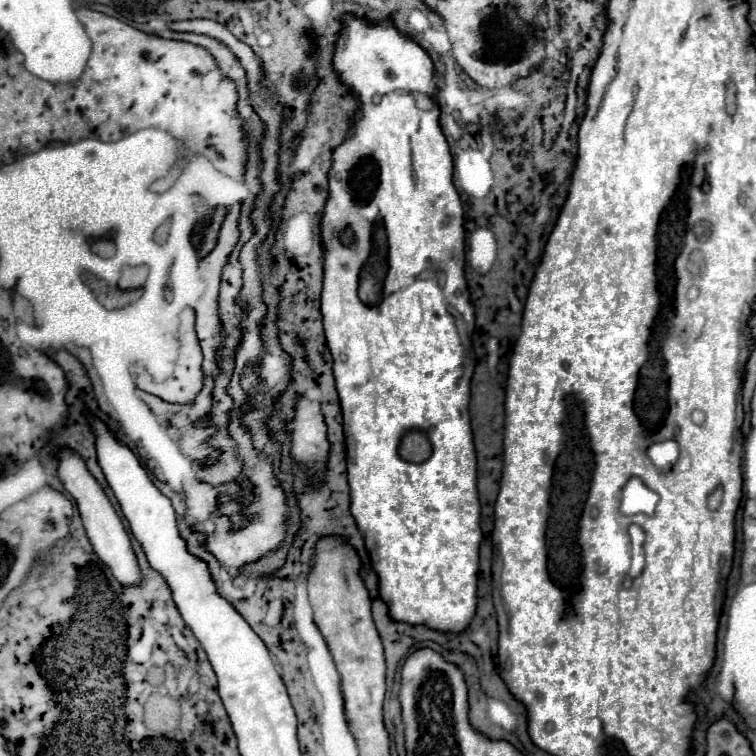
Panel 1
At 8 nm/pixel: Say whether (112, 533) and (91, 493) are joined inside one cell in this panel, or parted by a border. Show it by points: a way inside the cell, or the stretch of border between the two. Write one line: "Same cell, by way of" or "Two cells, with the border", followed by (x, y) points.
Same cell, by way of (102, 513)

